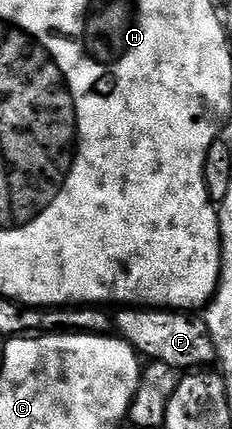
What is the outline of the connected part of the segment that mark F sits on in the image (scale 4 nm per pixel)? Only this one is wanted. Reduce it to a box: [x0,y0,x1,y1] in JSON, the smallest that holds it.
[114,305,215,373]

